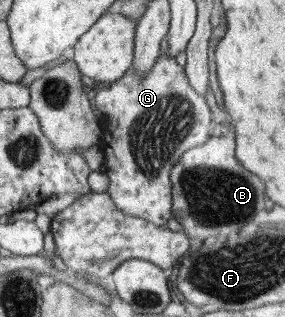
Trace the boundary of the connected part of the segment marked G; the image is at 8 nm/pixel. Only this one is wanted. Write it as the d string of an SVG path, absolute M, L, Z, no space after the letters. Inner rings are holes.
M163 54L145 77L139 77L135 68L129 69L125 75L111 83L109 88L97 90L95 96L97 110L107 116L107 128L101 141L106 161L101 171L109 178L107 191L121 211L129 216L139 216L156 226L166 227L173 218L173 167L185 152L202 145L210 137L211 110L204 96L192 88L186 76L186 66L177 64L175 58L169 58L169 54Z

